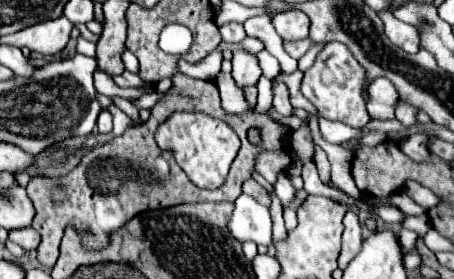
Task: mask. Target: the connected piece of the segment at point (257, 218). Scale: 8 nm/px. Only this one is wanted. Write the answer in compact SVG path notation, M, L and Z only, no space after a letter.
M248 195L236 199L236 209L230 221L230 231L238 241L254 241L258 245L270 245L272 241L272 215L270 209L260 205Z

